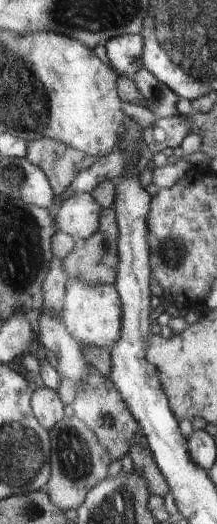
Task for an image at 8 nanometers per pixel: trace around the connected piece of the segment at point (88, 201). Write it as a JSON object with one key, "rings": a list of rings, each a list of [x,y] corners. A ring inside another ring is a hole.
{"rings":[[[80,193],[63,201],[53,218],[60,232],[75,239],[87,239],[99,229],[101,210],[90,193]]]}

